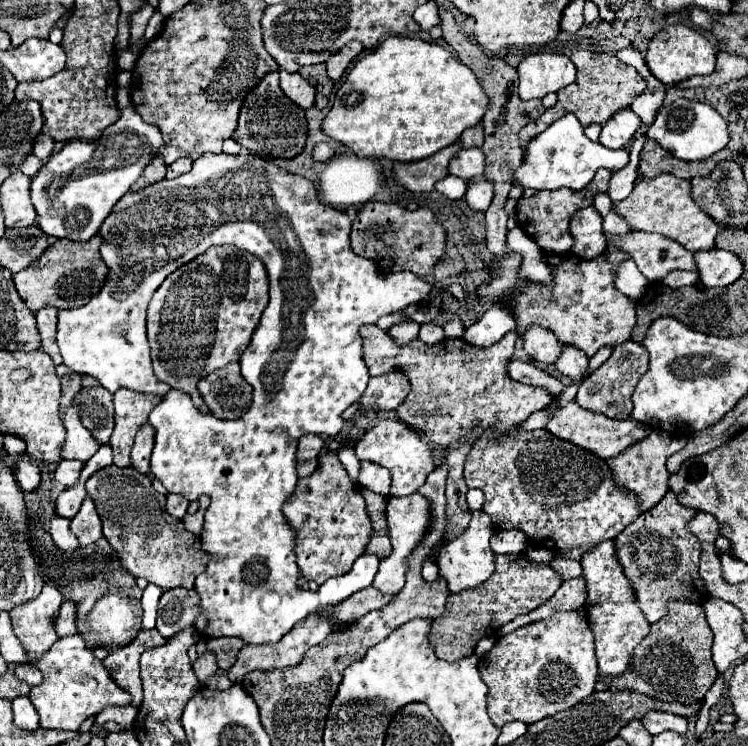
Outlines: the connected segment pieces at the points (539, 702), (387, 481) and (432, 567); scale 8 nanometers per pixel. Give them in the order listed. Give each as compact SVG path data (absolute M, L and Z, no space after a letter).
M557 613L541 623L525 625L513 635L505 635L497 639L493 645L493 651L485 653L479 659L479 673L489 687L487 695L487 711L491 721L497 727L503 727L509 721L523 721L527 725L551 717L559 711L565 711L573 705L577 705L581 699L591 695L595 691L597 683L597 657L595 657L595 645L593 645L593 631L589 629L587 621L579 617L579 613Z
M361 461L357 481L359 481L361 487L371 489L373 493L387 495L389 493L389 487L391 487L391 473L385 467L377 465L377 463Z
M425 559L425 561L423 561L423 569L421 569L421 577L423 577L423 581L427 581L427 583L435 581L435 579L439 577L439 569L437 569L437 565L431 563L429 559Z

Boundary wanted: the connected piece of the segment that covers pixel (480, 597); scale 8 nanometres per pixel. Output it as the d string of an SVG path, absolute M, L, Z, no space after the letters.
M497 555L497 569L485 585L465 591L461 595L449 595L449 607L441 619L433 621L431 643L439 659L457 661L473 655L475 645L483 637L497 635L499 627L543 605L561 587L561 577L551 567L533 567L525 555Z

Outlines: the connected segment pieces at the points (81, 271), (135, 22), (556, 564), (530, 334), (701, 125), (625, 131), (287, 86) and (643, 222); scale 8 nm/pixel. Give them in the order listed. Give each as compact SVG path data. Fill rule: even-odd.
M97 235L89 239L89 243L69 243L65 239L53 241L43 253L47 261L43 269L37 269L31 265L13 275L13 283L19 297L33 313L37 313L41 307L47 307L47 305L55 309L83 307L85 303L89 303L93 295L99 293L107 275L107 267L99 259L99 247L101 247L101 237Z
M143 3L143 7L131 15L129 19L129 25L131 25L131 45L139 43L143 39L143 33L145 33L145 27L151 19L151 15L155 13L155 7L151 3Z
M555 559L553 561L553 569L567 581L567 579L573 579L573 577L579 577L583 573L583 567L577 559Z
M529 327L529 331L523 335L523 343L525 351L537 363L555 365L561 355L561 343L557 343L557 337L543 327Z
M677 99L671 105L661 107L653 127L649 127L647 131L647 137L655 139L661 147L665 147L669 153L683 161L703 161L713 153L725 149L727 143L731 141L723 117L711 105L691 99Z
M631 109L619 111L609 123L603 125L599 143L609 149L623 149L629 143L629 139L633 137L637 127L639 127L639 119Z
M281 69L279 75L281 75L281 89L293 103L297 103L303 109L309 109L315 105L315 89L311 87L309 81L305 81L299 73L293 75L293 73L287 73L285 69Z
M669 173L651 177L651 179L641 179L635 185L633 193L625 201L615 203L615 207L625 217L625 221L629 223L631 229L661 233L669 239L675 239L691 253L713 249L715 247L713 241L721 229L717 223L713 223L713 219L709 219L709 215L705 215L705 211L701 211L695 205L693 197L691 197L691 181L679 179Z

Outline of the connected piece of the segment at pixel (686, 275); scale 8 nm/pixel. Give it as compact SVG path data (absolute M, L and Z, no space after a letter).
M669 271L663 277L663 283L671 289L679 289L679 287L685 287L685 285L695 285L697 279L699 279L699 275L691 273L691 271Z

